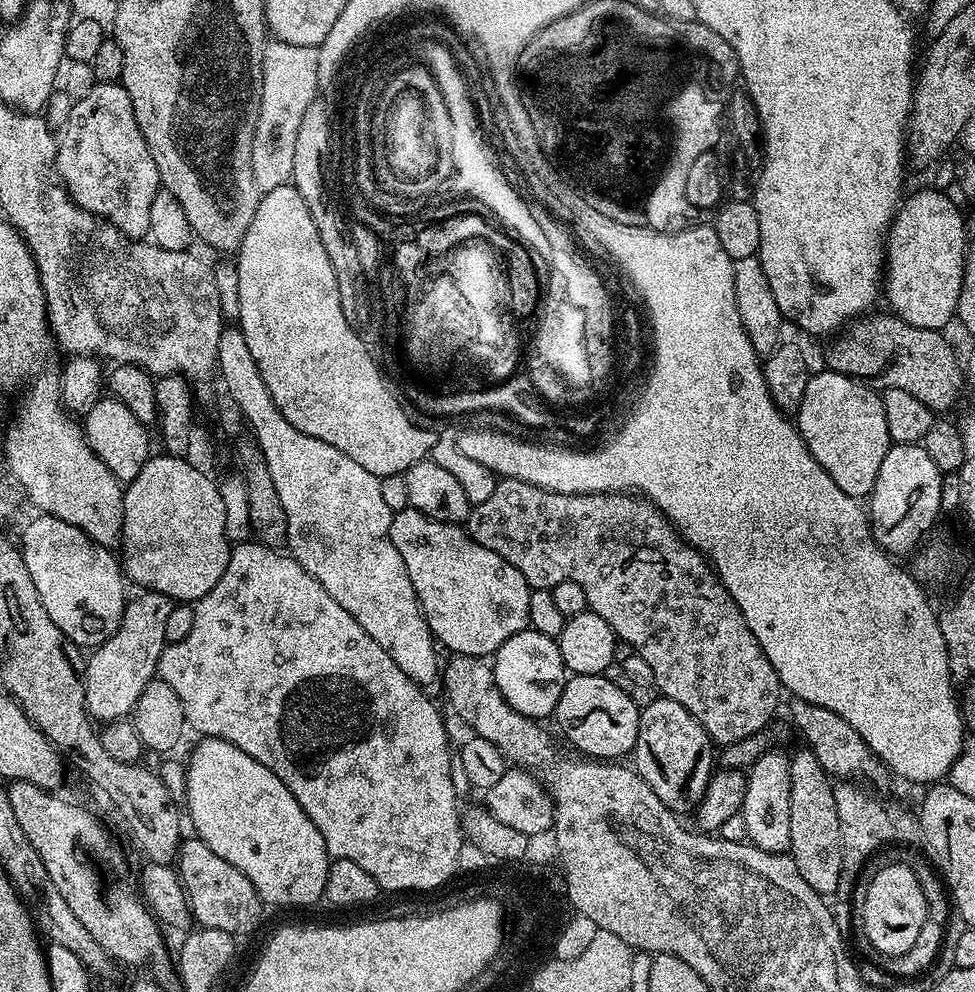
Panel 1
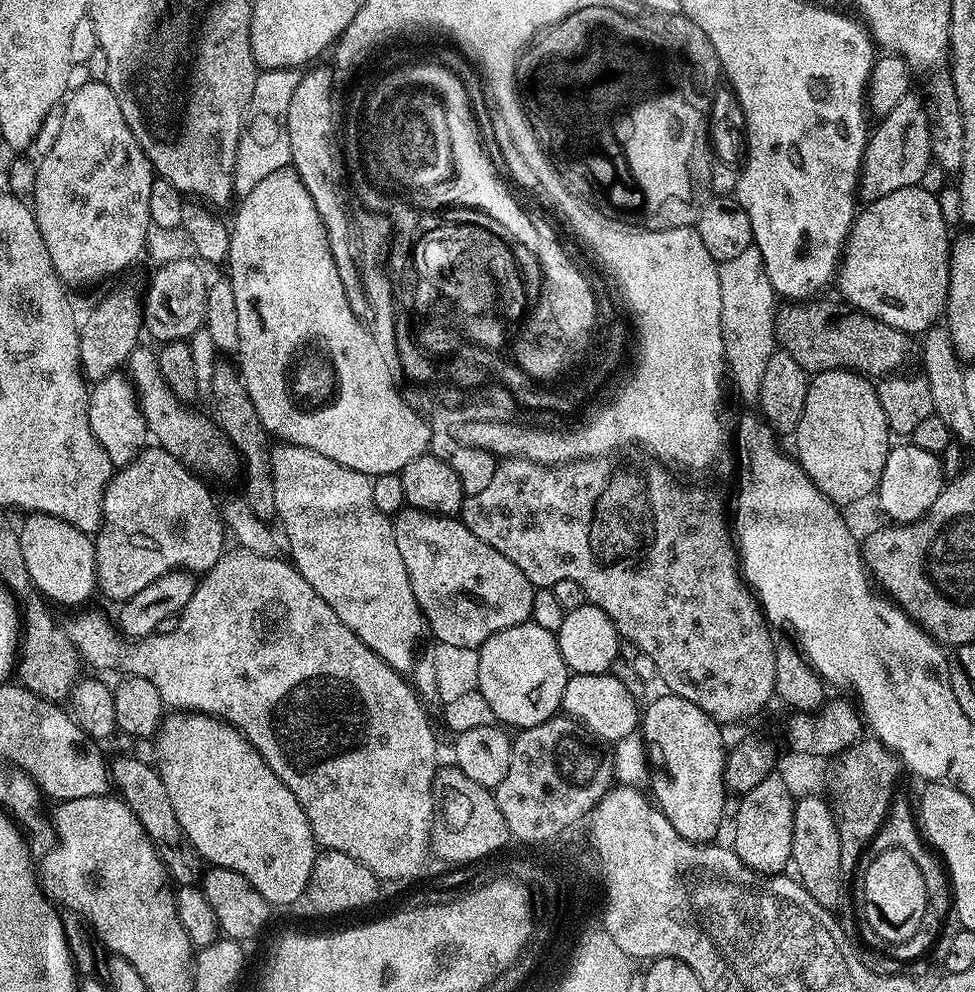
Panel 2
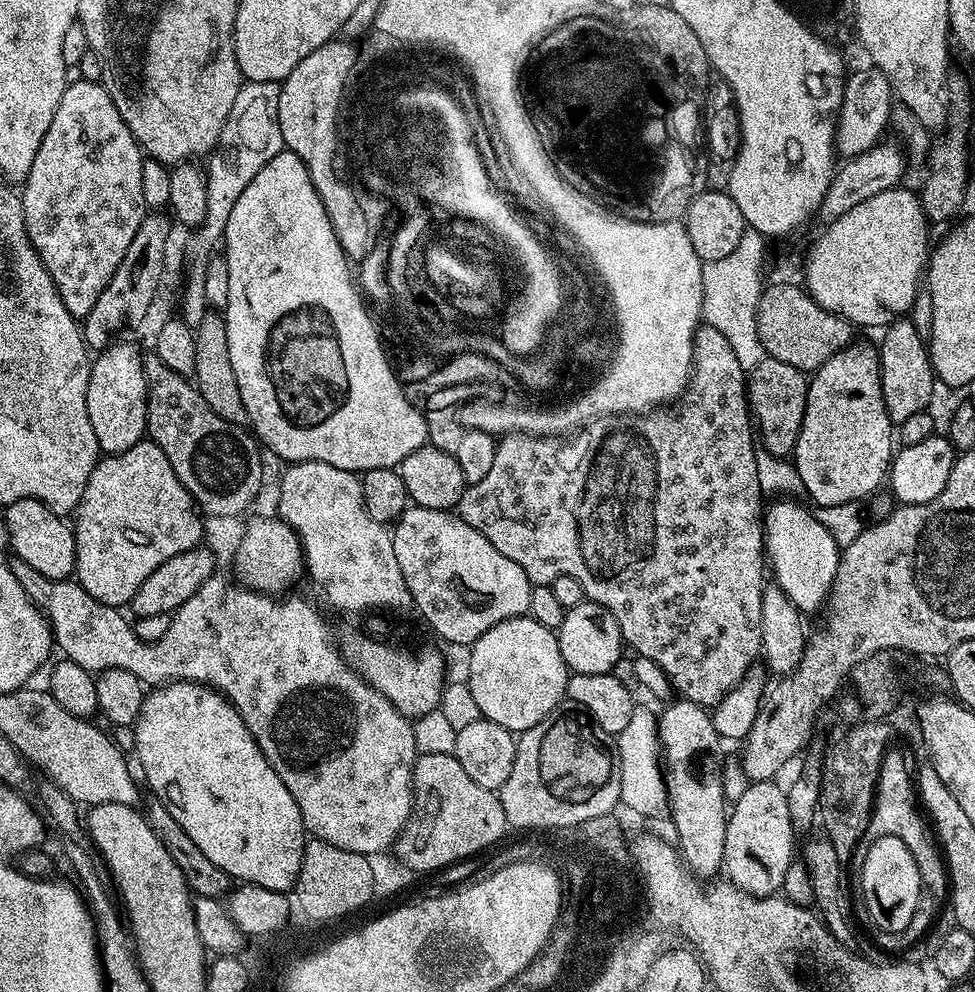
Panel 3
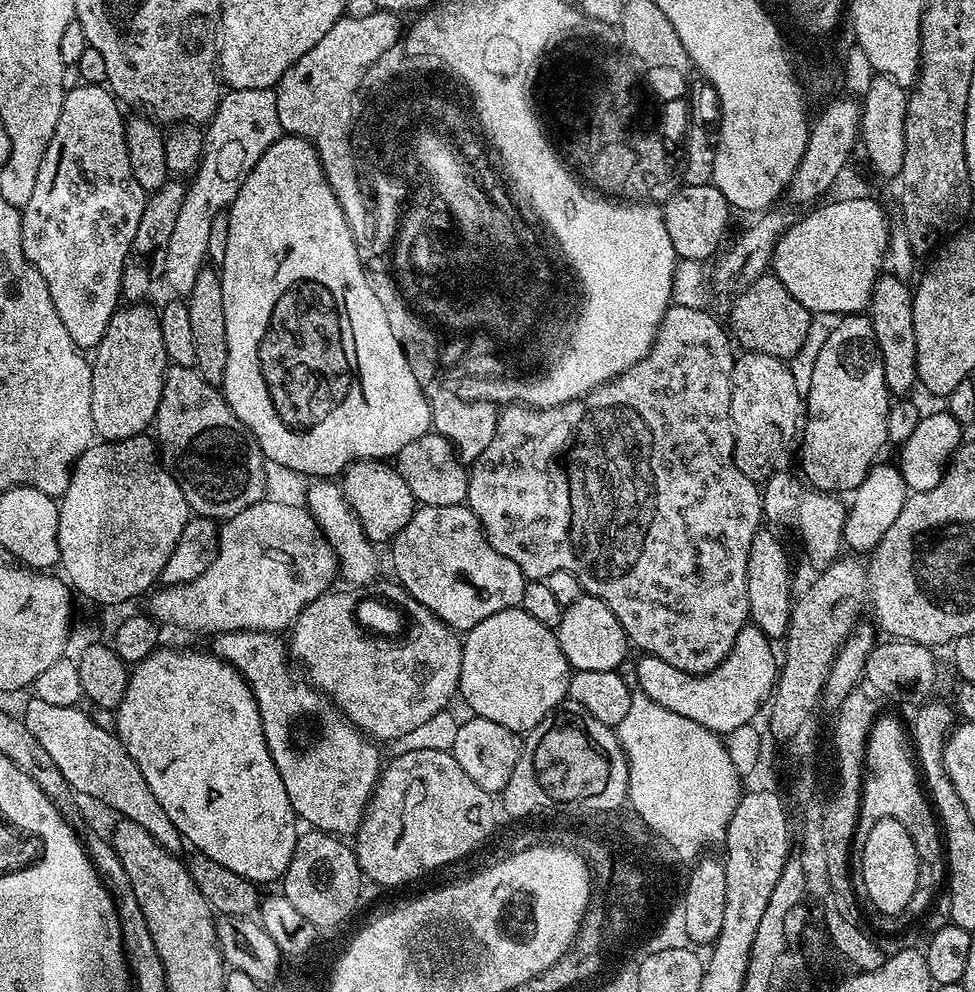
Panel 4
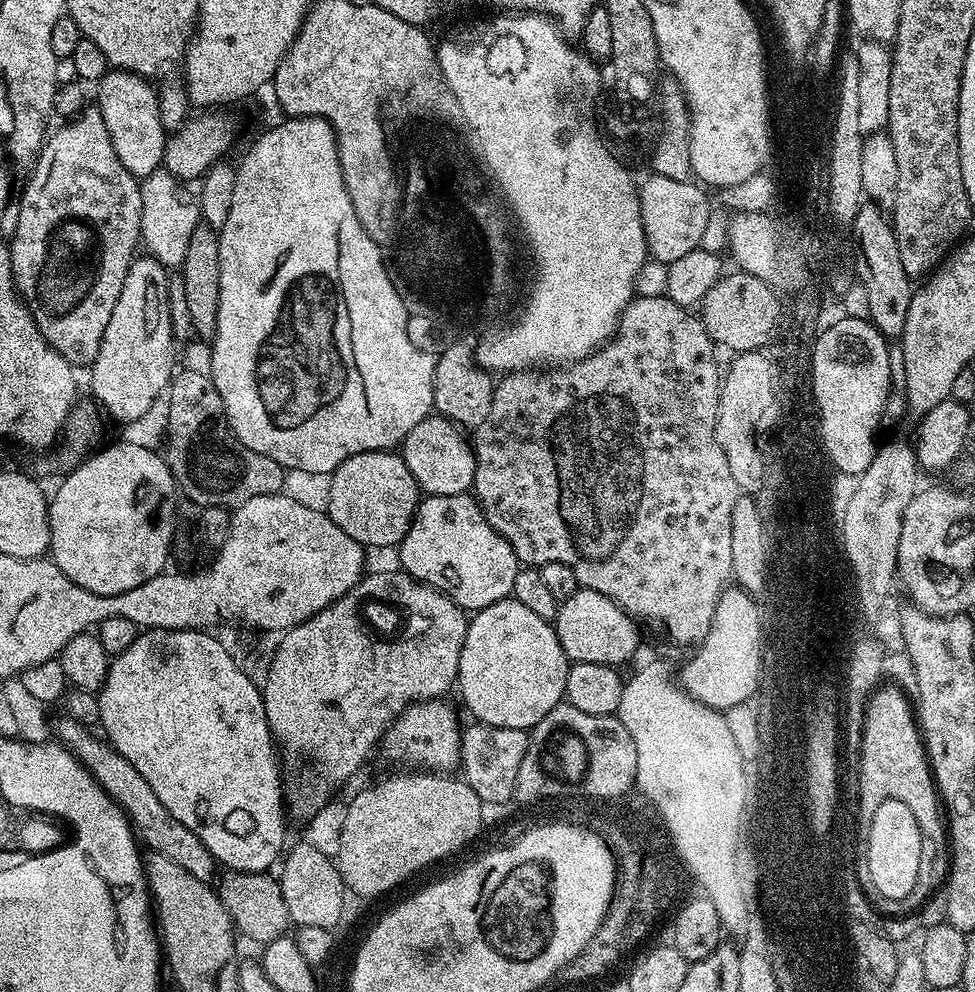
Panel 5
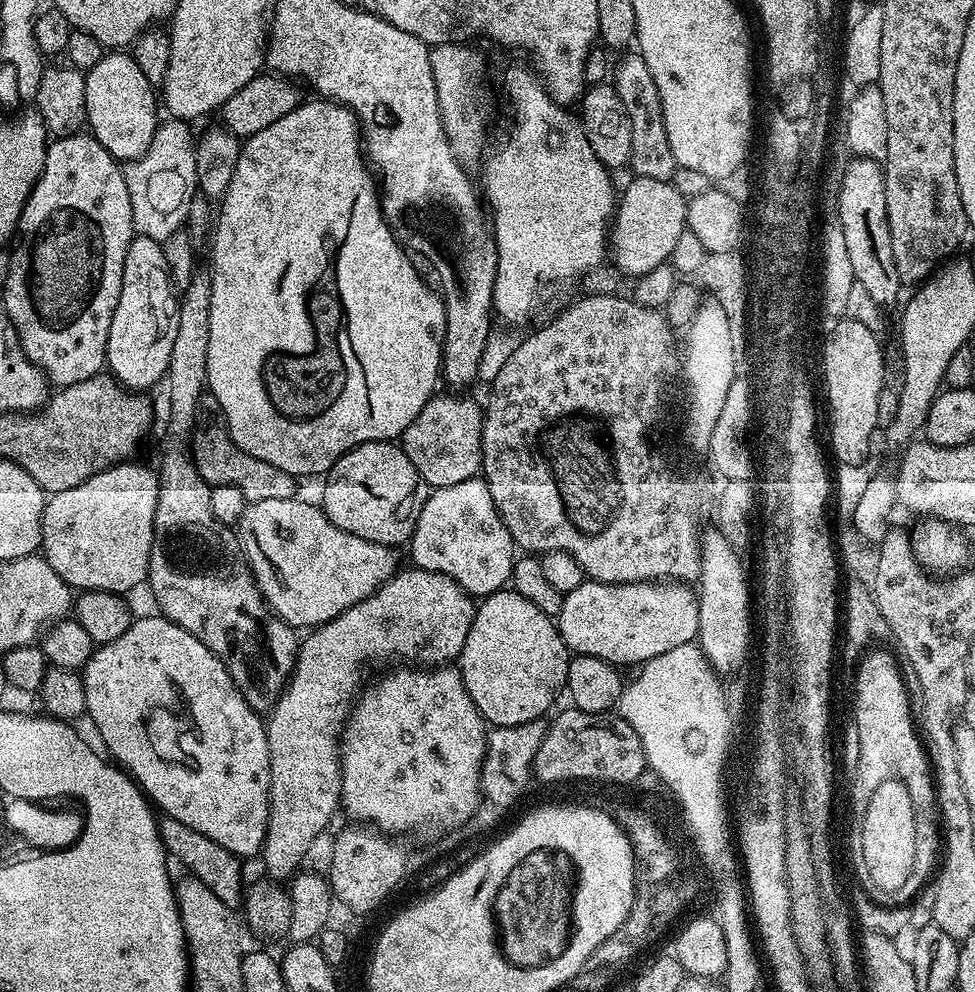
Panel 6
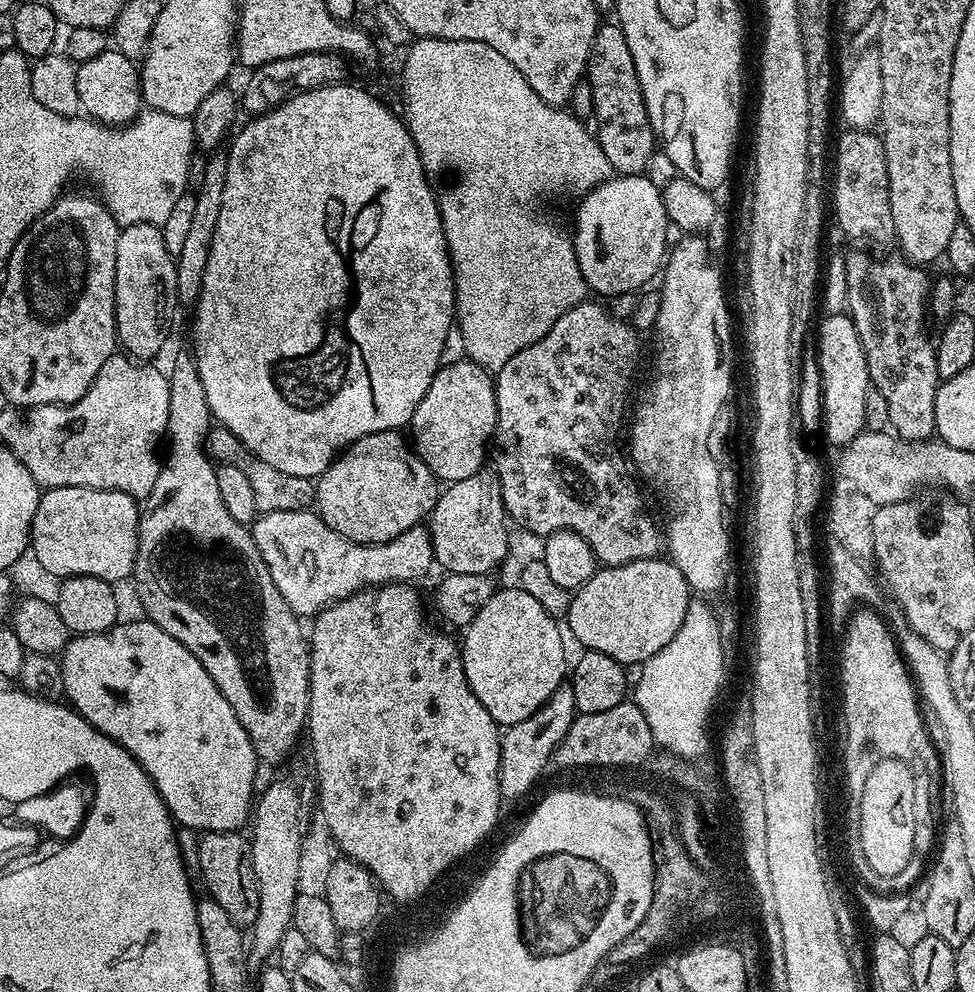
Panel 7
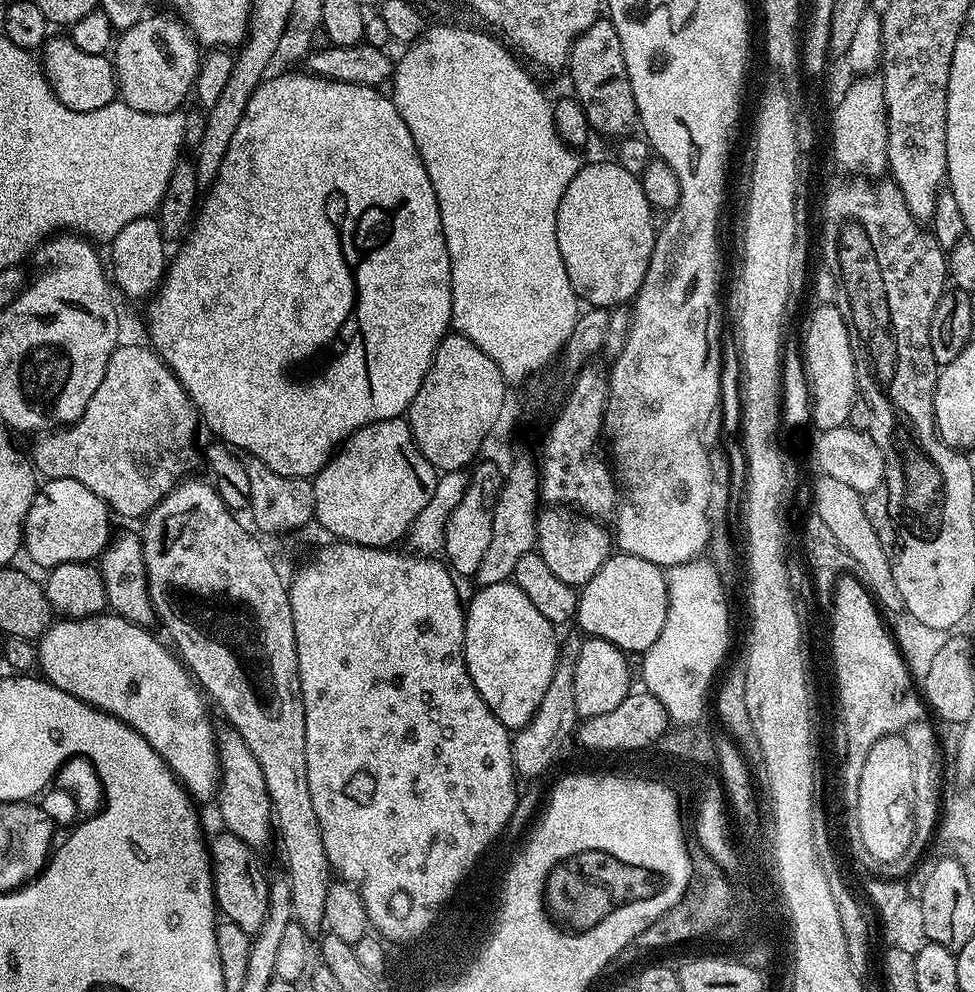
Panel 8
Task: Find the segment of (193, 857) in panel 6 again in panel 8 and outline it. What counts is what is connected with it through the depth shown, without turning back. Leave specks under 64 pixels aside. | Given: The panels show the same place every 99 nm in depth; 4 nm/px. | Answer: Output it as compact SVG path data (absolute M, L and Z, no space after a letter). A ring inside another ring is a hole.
M220 830L210 840L212 858L212 889L216 891L216 907L224 920L234 922L241 930L250 934L262 930L268 913L269 877L264 877L260 860L252 845L242 842L234 833Z

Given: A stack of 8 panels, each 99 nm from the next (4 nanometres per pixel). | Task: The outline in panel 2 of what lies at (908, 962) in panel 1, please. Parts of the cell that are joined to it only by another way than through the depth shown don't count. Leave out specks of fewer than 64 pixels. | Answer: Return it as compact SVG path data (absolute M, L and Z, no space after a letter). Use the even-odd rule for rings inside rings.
M899 802L891 805L891 811L885 818L884 824L878 829L876 836L867 845L863 854L859 856L855 871L860 874L864 873L879 855L894 849L906 850L906 854L910 854L910 858L914 858L914 862L922 874L922 882L926 882L928 905L926 914L922 914L922 922L918 926L918 930L914 930L914 934L910 934L910 938L906 938L902 943L891 945L890 952L896 960L920 960L924 955L928 956L933 951L940 937L944 918L952 910L952 886L948 883L948 873L939 855L926 843L913 809L911 812L906 805L899 804Z

